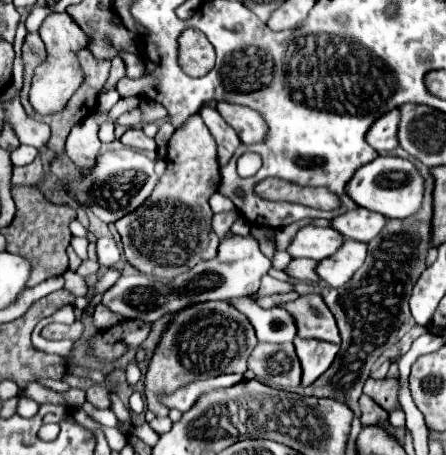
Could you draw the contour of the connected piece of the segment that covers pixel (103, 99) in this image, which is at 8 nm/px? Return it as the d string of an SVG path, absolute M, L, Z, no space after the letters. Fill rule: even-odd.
M114 89L114 91L110 91L110 93L100 95L100 97L98 97L98 113L110 111L110 109L118 103L118 99L120 99L120 95L116 93L116 89Z

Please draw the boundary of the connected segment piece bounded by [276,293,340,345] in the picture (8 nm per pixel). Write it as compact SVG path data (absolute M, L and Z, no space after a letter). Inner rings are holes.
M320 293L300 295L296 301L280 303L276 307L282 307L292 315L298 329L298 337L304 337L304 339L312 337L312 339L340 345L340 333L338 333L334 315L326 307Z

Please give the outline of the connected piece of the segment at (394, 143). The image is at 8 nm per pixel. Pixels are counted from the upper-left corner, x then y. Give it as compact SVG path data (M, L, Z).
M392 109L388 113L384 113L378 121L374 121L374 125L368 129L366 133L366 141L370 147L374 147L376 151L392 151L398 147L398 109Z

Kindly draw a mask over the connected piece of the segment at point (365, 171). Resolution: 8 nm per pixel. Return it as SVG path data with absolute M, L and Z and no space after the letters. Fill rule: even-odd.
M376 157L374 161L362 165L354 177L346 183L346 195L364 209L376 211L384 217L410 217L412 213L418 211L418 205L422 203L422 191L424 191L424 183L422 177L418 173L418 169L400 157Z

